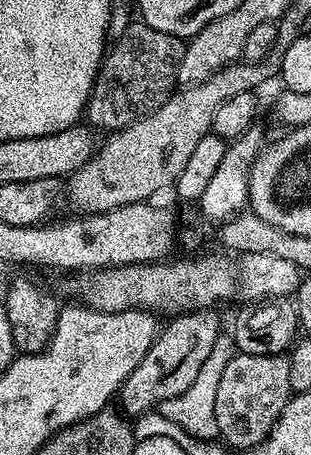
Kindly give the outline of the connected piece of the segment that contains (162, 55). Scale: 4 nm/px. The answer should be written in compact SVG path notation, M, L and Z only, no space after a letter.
M142 23L131 24L114 40L104 56L99 76L95 78L95 88L91 90L91 100L87 102L86 120L96 130L114 131L157 111L157 107L165 104L176 92L184 48L184 38L157 31Z

